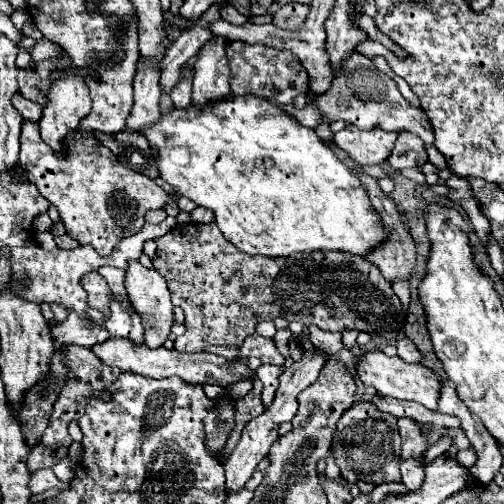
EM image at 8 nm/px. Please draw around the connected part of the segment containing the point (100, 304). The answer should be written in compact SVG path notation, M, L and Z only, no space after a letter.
M88 272L82 278L82 286L88 292L88 306L108 316L108 304L112 300L112 290L108 282L98 272Z

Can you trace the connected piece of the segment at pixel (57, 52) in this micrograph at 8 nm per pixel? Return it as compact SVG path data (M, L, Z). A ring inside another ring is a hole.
M42 38L30 50L30 56L32 56L34 62L38 62L38 60L50 60L50 58L60 58L62 56L62 48L58 44L52 44L48 38Z

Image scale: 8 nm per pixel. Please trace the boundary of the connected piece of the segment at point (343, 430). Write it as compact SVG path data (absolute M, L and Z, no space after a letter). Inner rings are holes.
M356 400L352 408L348 408L342 418L336 424L336 432L332 438L330 454L336 460L336 466L340 468L340 478L346 480L348 484L356 484L358 480L362 482L372 482L372 484L384 484L384 482L400 482L400 434L396 426L396 416L380 412L370 400Z

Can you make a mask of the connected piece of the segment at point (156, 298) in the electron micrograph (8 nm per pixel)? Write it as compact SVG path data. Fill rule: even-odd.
M138 260L128 262L130 266L126 268L126 290L132 300L132 306L142 318L142 324L146 328L146 344L150 348L160 348L166 338L170 336L170 326L174 324L174 306L170 302L170 290L166 288L166 280L150 268L144 268Z

